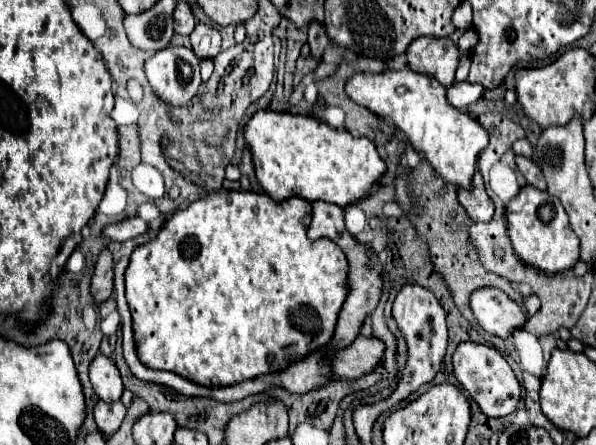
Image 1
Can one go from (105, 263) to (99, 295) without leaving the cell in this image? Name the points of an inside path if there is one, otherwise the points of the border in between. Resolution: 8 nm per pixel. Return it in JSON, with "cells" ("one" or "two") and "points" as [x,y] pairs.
{"cells":"one","points":[[101,279]]}

